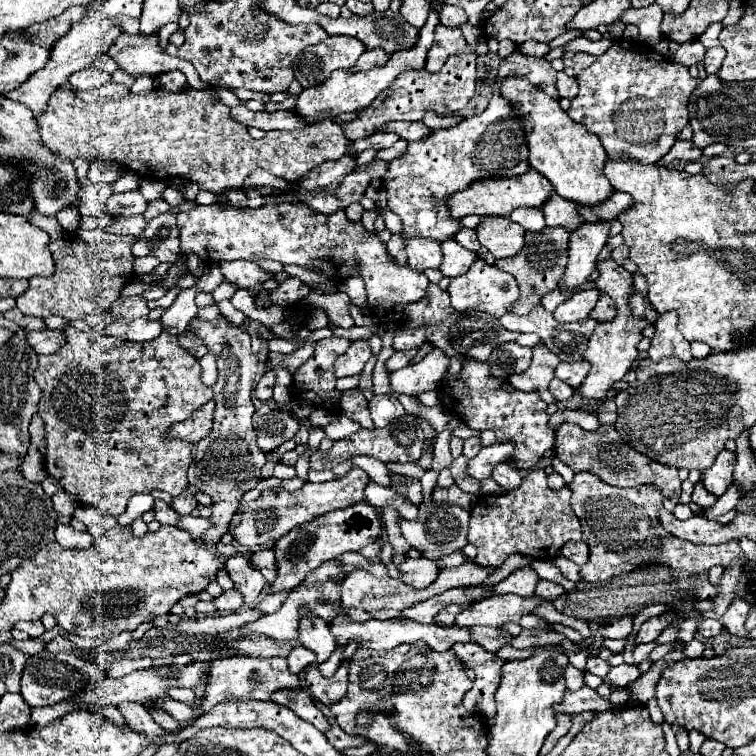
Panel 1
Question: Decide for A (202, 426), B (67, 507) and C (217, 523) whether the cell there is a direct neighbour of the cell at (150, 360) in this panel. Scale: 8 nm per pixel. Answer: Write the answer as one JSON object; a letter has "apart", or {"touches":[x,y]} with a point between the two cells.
{"A":{"touches":[181,421]},"B":{"touches":[72,495]},"C":{"touches":[189,465]}}

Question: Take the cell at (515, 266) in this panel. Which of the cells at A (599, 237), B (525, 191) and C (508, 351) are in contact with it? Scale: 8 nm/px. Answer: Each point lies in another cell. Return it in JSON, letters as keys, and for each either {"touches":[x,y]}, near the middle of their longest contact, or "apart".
{"A":{"touches":[567,259]},"B":"apart","C":"apart"}

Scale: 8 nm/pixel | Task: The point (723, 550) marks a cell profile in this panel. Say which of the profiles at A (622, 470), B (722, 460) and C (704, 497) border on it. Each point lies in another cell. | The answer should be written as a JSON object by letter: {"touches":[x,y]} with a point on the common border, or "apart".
{"A":{"touches":[610,484]},"B":"apart","C":"apart"}

